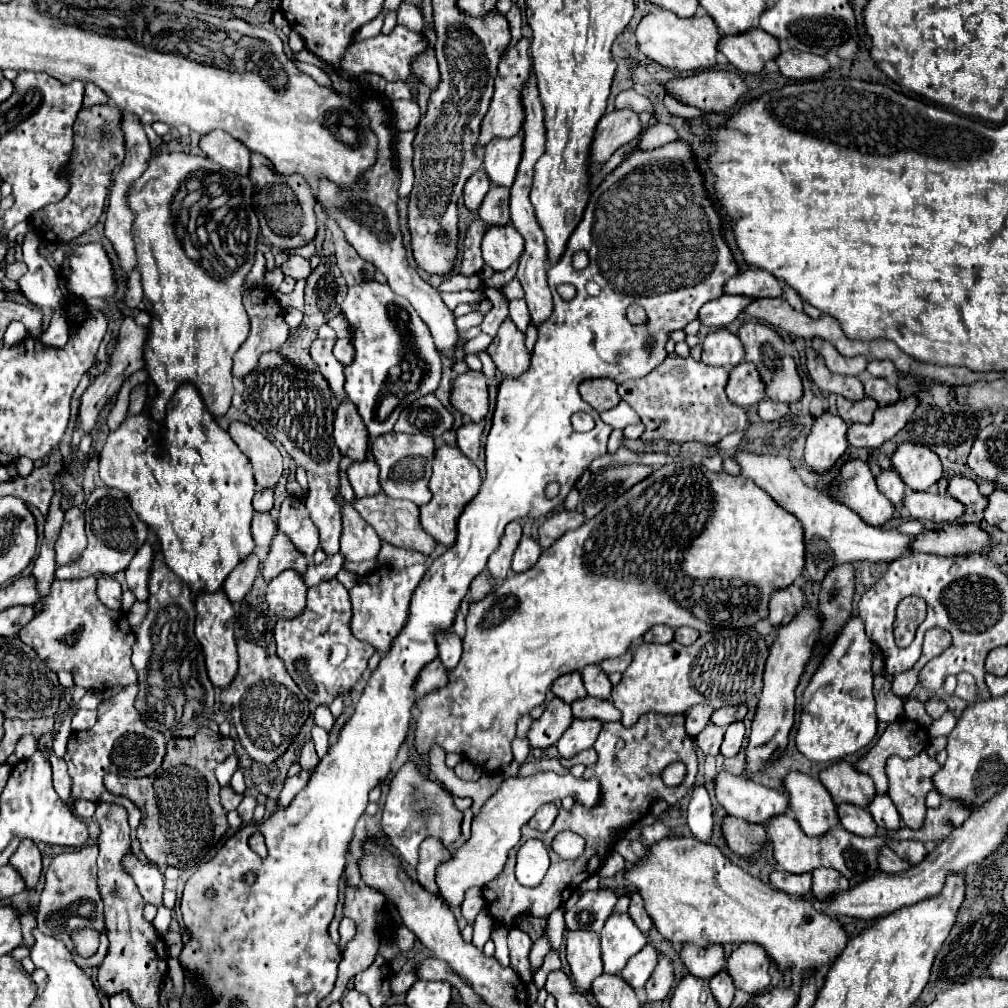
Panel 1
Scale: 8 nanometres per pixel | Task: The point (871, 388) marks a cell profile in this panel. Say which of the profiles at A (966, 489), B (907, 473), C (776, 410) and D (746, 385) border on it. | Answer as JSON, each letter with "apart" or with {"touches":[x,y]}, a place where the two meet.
{"A":"apart","B":"apart","C":"apart","D":"apart"}

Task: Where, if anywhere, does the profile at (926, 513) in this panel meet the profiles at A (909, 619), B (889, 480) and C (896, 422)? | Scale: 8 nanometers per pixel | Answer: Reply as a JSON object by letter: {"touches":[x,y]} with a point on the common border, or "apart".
{"A":"apart","B":{"touches":[902,499]},"C":"apart"}

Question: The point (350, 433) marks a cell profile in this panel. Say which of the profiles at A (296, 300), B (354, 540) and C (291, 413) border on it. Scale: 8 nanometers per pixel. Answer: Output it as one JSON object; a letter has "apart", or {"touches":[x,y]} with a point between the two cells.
{"A":"apart","B":"apart","C":{"touches":[333,431]}}

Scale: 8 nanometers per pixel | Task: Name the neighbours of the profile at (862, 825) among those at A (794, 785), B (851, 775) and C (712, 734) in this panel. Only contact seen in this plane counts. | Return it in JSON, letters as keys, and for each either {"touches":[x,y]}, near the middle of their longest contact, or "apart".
{"A":{"touches":[837,815]},"B":{"touches":[852,803]},"C":"apart"}

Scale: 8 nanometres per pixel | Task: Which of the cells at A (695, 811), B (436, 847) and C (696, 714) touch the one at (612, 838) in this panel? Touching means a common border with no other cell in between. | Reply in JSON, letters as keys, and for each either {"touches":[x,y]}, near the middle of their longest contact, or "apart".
{"A":{"touches":[690,790]},"B":"apart","C":{"touches":[685,728]}}

